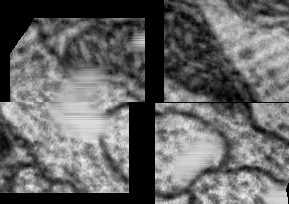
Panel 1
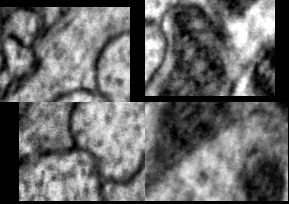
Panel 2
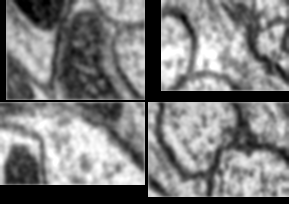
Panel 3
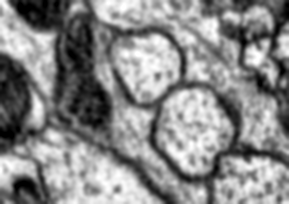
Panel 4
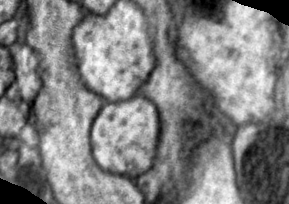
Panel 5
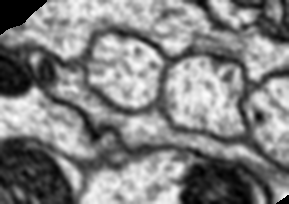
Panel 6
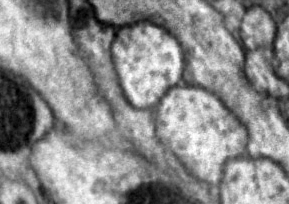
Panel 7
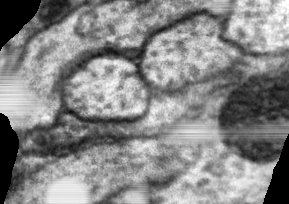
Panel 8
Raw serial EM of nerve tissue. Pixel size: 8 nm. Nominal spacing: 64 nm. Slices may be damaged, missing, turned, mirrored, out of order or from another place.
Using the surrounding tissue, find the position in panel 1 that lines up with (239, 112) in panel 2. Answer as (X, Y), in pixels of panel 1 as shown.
(190, 6)

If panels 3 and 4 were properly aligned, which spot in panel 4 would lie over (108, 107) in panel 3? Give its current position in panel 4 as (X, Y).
(105, 132)

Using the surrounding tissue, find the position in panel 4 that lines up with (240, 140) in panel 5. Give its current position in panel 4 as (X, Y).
(41, 115)

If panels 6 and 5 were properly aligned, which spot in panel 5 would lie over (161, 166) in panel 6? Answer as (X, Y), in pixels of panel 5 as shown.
(199, 54)

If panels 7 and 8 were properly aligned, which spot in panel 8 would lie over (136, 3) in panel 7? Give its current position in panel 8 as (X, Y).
(44, 84)

